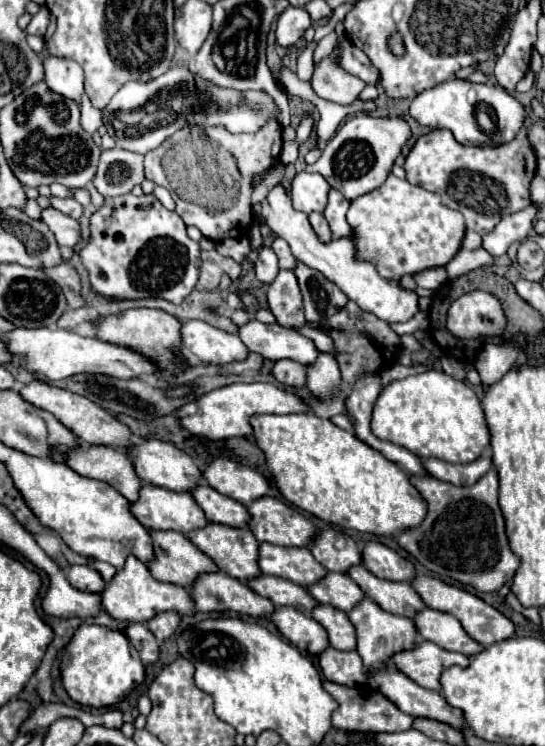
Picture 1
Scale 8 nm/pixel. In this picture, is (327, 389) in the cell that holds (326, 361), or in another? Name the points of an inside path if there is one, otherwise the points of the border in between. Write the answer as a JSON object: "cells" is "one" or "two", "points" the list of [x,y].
{"cells":"one","points":[[326,375]]}

